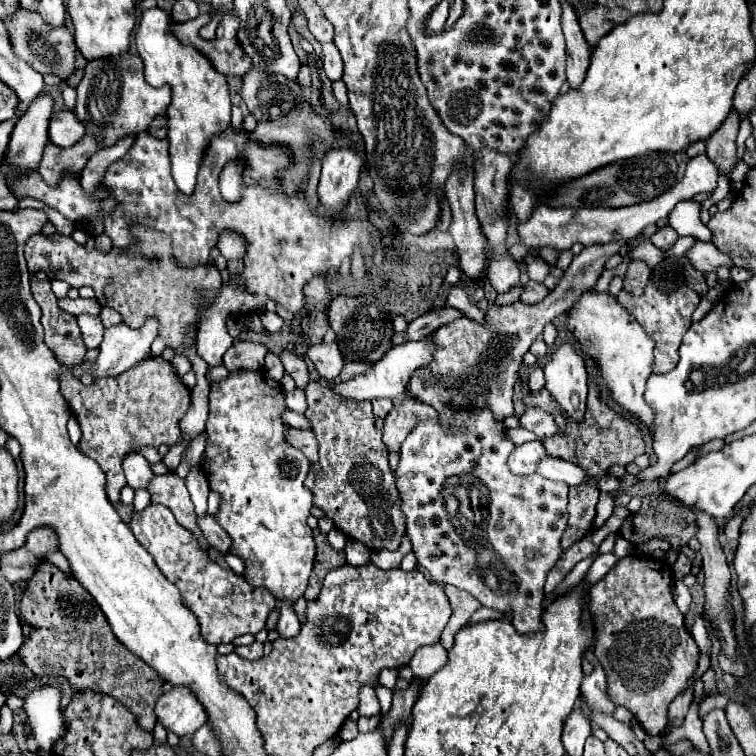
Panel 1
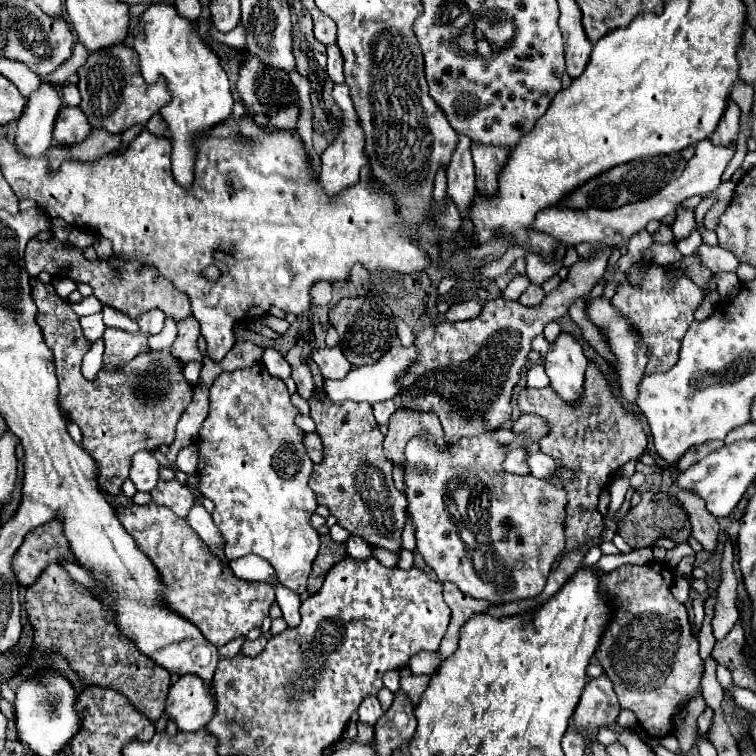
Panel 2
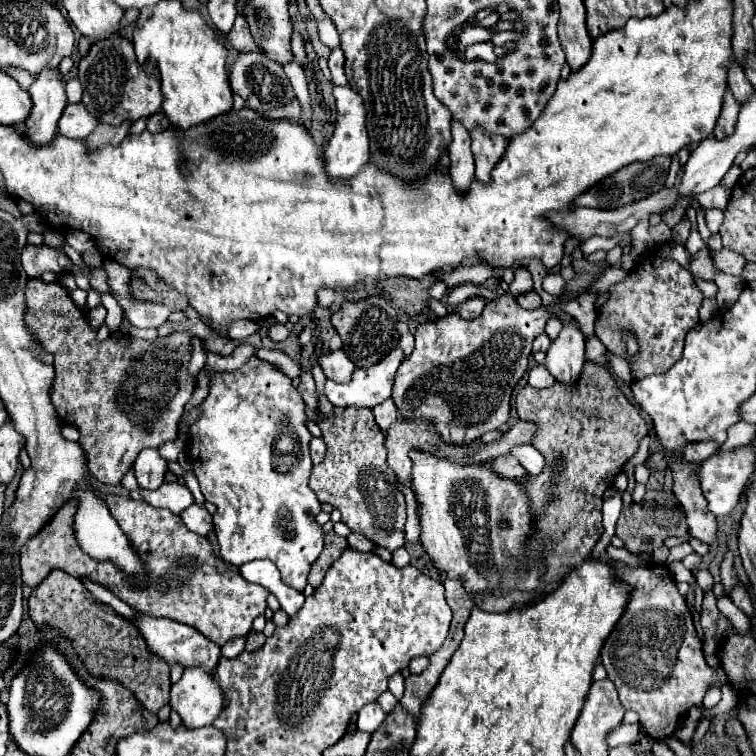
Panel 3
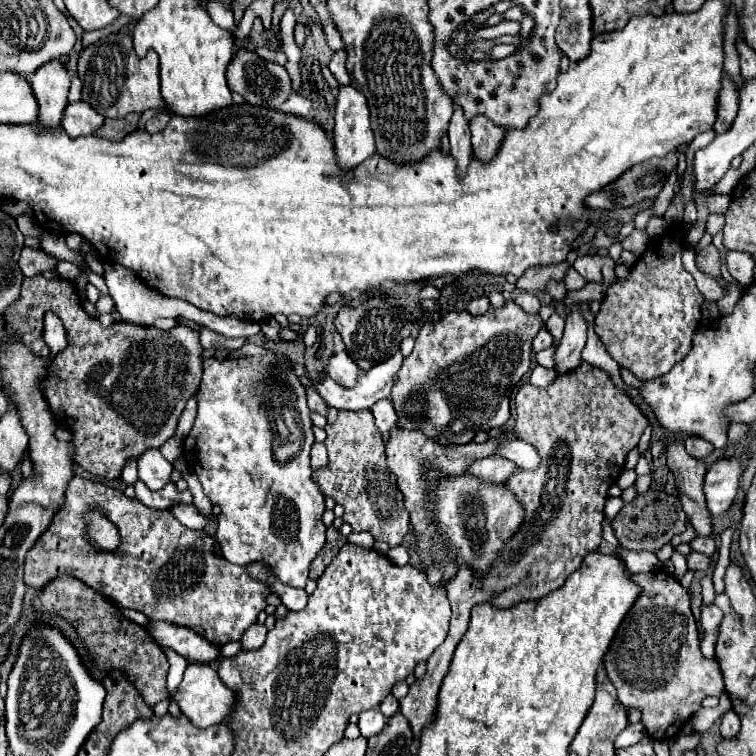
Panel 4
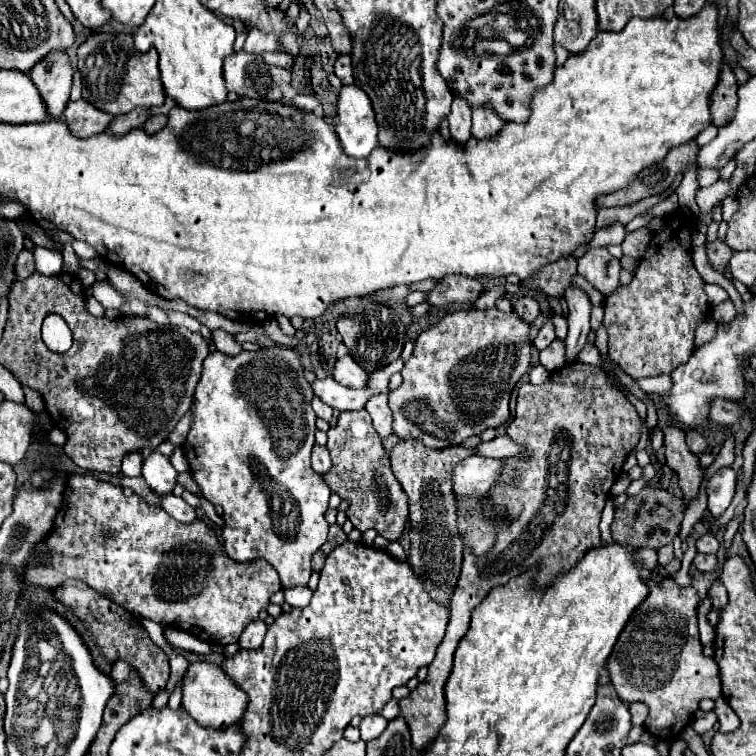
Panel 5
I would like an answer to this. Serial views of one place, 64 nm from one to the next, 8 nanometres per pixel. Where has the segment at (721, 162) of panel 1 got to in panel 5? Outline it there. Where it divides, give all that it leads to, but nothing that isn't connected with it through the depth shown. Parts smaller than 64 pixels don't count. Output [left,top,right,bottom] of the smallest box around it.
[710,66,738,126]

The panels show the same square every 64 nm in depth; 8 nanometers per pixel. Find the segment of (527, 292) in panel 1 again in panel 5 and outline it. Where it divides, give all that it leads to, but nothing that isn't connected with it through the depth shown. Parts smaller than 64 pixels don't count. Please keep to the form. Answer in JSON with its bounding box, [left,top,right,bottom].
[514,296,540,322]

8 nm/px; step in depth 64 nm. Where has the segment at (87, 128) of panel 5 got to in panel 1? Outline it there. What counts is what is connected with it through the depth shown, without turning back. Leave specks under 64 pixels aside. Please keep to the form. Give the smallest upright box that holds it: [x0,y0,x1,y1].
[48,110,84,148]

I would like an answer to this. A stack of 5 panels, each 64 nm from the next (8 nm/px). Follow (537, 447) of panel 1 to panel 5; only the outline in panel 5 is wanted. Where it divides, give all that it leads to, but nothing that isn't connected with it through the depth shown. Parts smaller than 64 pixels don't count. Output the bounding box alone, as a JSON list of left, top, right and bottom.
[454,456,502,496]

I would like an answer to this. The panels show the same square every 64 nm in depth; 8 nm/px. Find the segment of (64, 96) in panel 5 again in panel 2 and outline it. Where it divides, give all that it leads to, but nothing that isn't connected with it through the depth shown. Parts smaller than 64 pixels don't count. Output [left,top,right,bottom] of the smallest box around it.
[14,82,60,156]

